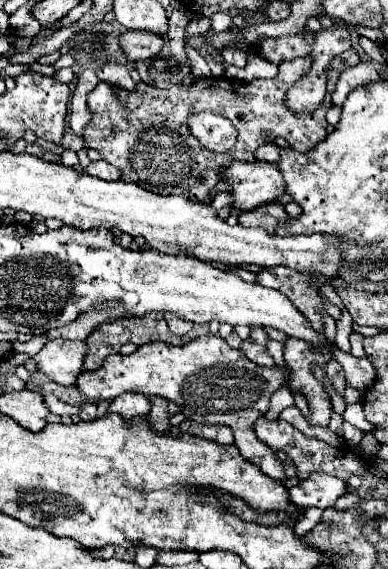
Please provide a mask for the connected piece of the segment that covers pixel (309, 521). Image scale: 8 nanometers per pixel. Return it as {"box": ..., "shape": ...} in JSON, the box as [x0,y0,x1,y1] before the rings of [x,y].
{"box":[294,507,324,535],"shape":[[[306,507],[304,513],[302,513],[302,517],[296,521],[294,531],[296,531],[298,535],[306,535],[306,533],[320,521],[322,513],[324,513],[324,511],[318,509],[318,507]]]}

